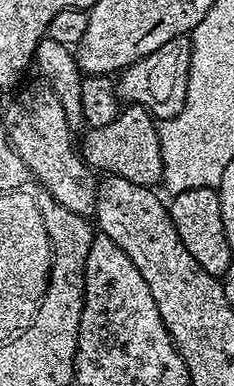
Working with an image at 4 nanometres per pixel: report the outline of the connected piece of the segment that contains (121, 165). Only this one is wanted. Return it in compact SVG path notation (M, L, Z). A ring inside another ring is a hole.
M130 104L119 111L117 118L108 122L108 126L99 128L86 128L84 134L86 137L80 145L80 153L85 164L88 167L97 170L106 176L119 176L128 178L128 182L145 184L147 186L157 185L162 179L162 147L158 137L158 127L155 117L151 116L147 108L141 108L139 104Z

